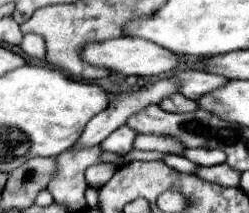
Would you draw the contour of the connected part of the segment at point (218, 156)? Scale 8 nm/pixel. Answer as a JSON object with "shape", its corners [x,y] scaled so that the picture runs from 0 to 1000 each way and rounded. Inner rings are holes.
{"shape":[[[747,695],[735,704],[735,732],[799,779],[871,779],[912,751],[912,723],[888,695]]]}

